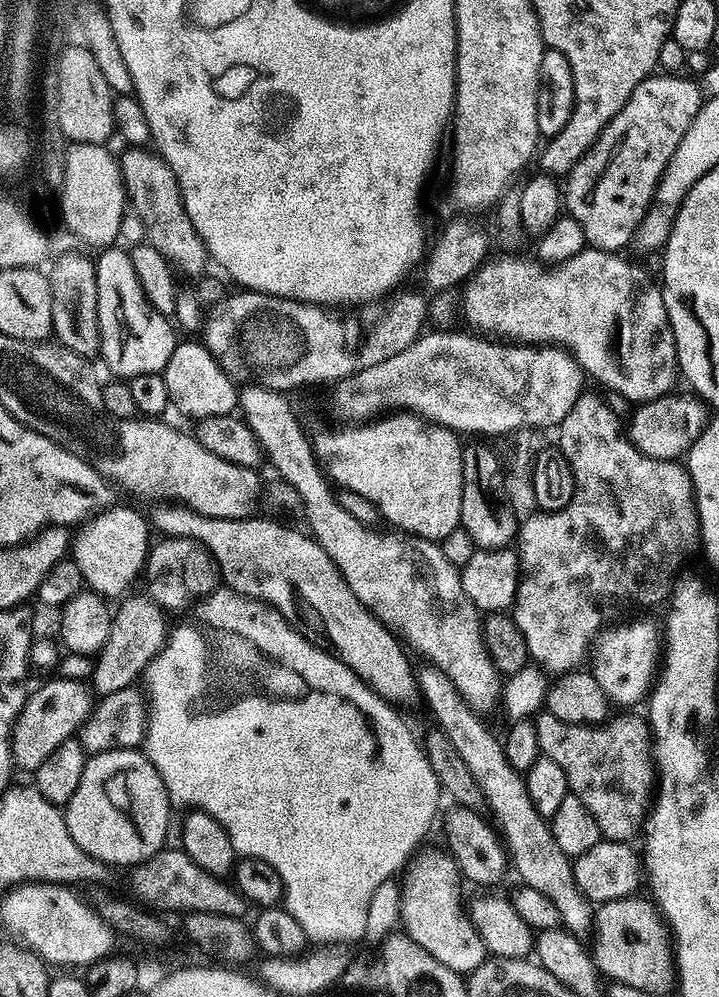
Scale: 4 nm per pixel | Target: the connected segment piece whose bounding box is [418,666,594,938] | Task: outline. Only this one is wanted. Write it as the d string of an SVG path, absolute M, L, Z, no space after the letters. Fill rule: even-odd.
M424 666L418 672L418 692L428 703L432 716L443 736L450 738L452 749L466 762L470 774L474 774L474 782L484 795L487 811L492 811L491 819L498 825L502 843L510 857L510 864L516 867L520 884L538 890L538 894L546 894L550 902L554 902L554 910L558 910L564 931L571 936L587 937L594 928L594 905L592 901L578 890L576 879L572 873L573 861L562 850L558 850L558 842L554 842L549 821L538 810L534 810L534 802L530 802L530 794L526 790L523 775L510 766L504 753L504 745L486 725L481 715L475 711L454 690L454 686L446 677L431 666Z

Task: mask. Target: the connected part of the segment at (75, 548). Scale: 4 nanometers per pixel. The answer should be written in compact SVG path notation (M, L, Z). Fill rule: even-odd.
M109 506L88 516L75 529L70 540L70 559L78 566L85 585L105 598L120 598L145 571L148 558L148 524L130 508ZM77 531L77 532L76 532ZM128 588L128 589L127 589Z

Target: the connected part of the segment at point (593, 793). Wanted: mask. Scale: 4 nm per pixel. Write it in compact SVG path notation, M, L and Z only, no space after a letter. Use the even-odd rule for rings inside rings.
M547 710L541 711L534 720L541 755L556 762L566 774L571 795L579 798L584 806L594 814L598 830L605 840L631 841L632 835L644 827L645 819L651 809L656 784L655 757L652 755L654 742L651 727L643 717L620 716L598 724L562 723Z

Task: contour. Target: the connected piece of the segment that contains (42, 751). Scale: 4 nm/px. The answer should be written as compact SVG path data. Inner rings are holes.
M48 680L37 692L35 689L22 706L16 723L12 725L13 765L19 771L21 768L28 774L35 773L36 768L42 766L42 762L46 762L46 758L50 758L50 754L54 754L54 750L58 750L58 746L62 746L62 742L73 739L79 733L81 725L92 712L93 703L94 696L89 685L87 683L79 684L76 680Z

